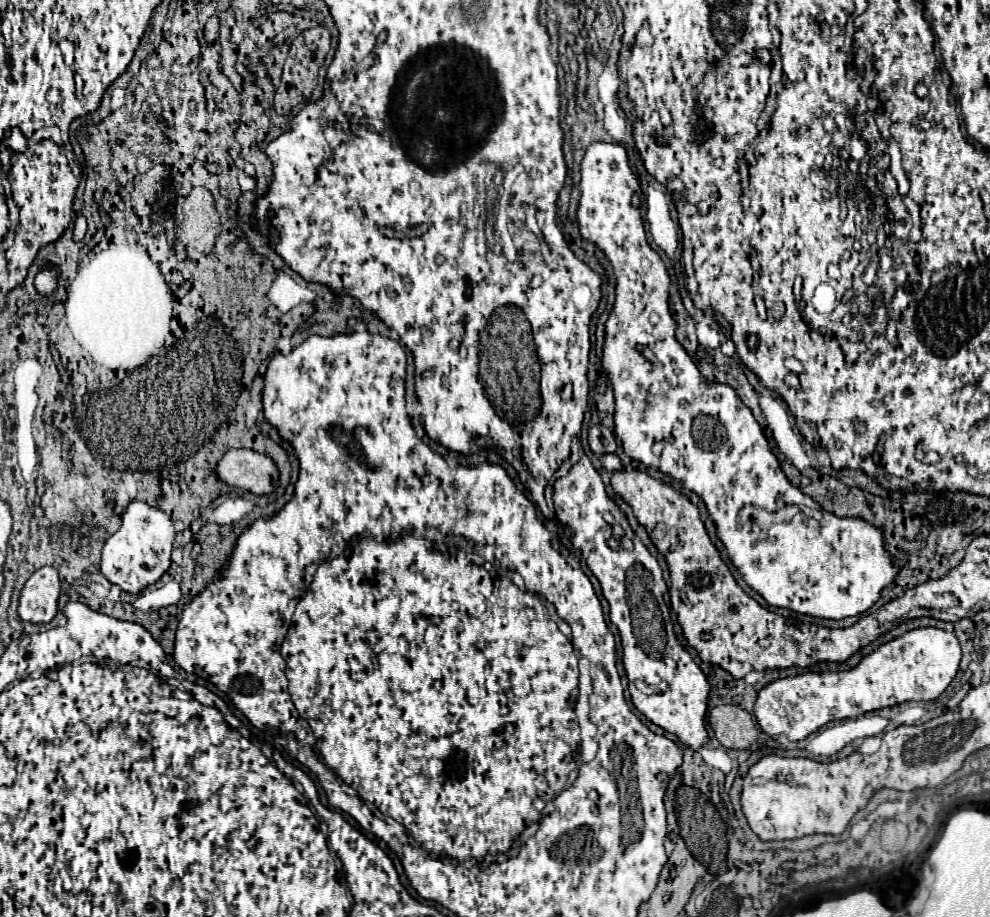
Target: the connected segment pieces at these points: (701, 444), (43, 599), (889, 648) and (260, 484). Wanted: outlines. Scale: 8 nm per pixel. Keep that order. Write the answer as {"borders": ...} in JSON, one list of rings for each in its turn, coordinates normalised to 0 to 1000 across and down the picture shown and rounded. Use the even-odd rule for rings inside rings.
{"borders":[[[[599,155],[587,174],[585,205],[585,253],[591,262],[601,264],[601,268],[611,275],[623,301],[621,334],[611,351],[607,397],[619,421],[621,473],[627,478],[631,495],[652,508],[676,517],[708,541],[740,617],[746,622],[751,632],[775,654],[775,659],[835,676],[852,676],[856,672],[876,667],[908,624],[900,604],[896,604],[892,595],[892,578],[870,565],[847,565],[837,558],[831,558],[829,569],[807,558],[799,569],[779,571],[773,580],[759,571],[746,574],[746,558],[753,552],[773,552],[777,558],[785,558],[789,552],[797,550],[799,539],[803,539],[801,547],[813,550],[813,543],[807,541],[809,537],[797,523],[793,523],[787,502],[779,493],[769,465],[761,456],[759,447],[748,438],[744,427],[736,419],[716,419],[704,403],[702,395],[694,388],[692,379],[682,371],[682,349],[676,342],[676,299],[666,277],[654,266],[647,231],[637,220],[639,212],[645,207],[645,198],[635,183],[631,161],[627,157]]],[[[43,617],[31,626],[19,648],[17,670],[23,678],[47,680],[58,670],[60,626],[54,617]]],[[[924,685],[900,700],[892,702],[888,709],[874,715],[868,722],[868,726],[864,726],[860,731],[833,733],[833,735],[813,733],[813,735],[789,739],[789,742],[775,746],[765,759],[761,779],[765,783],[765,790],[769,792],[769,796],[775,803],[785,805],[785,803],[793,800],[799,809],[807,809],[841,785],[866,783],[876,776],[912,768],[918,763],[944,763],[965,739],[965,735],[969,731],[969,722],[971,722],[971,704],[969,704],[969,698],[965,691],[951,687],[951,685]]],[[[231,491],[219,506],[219,517],[231,530],[258,539],[274,539],[282,530],[278,504],[258,491]]]]}

